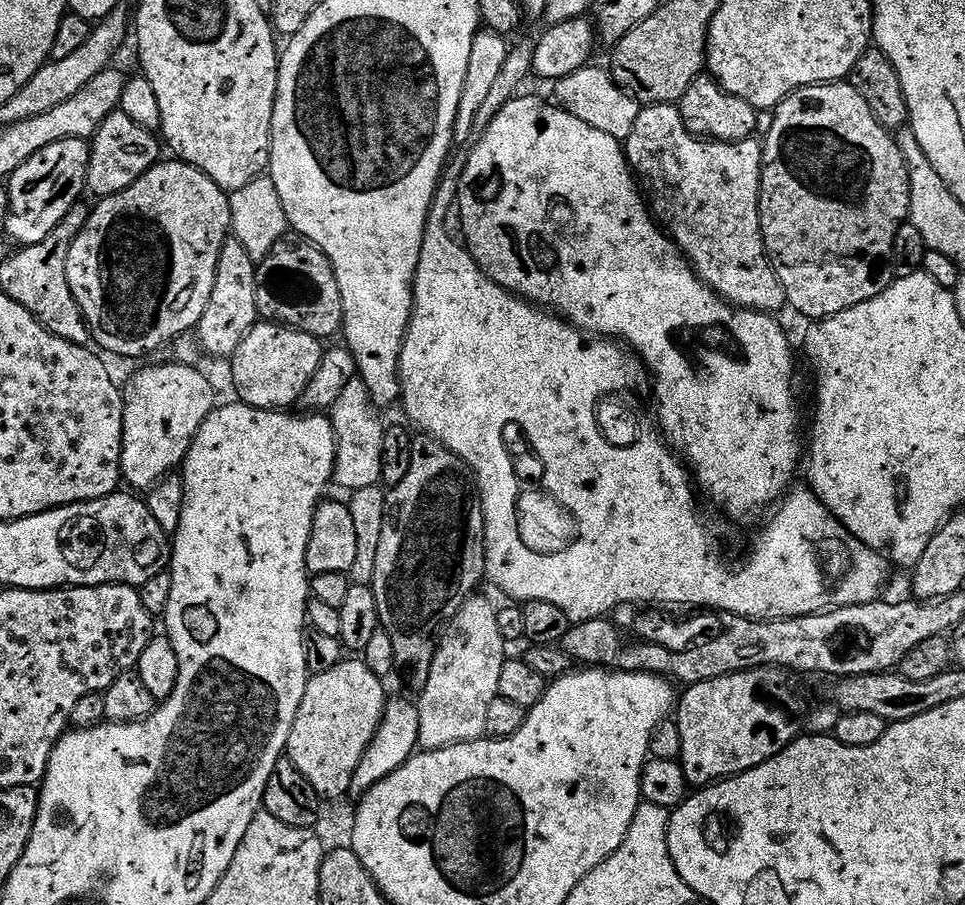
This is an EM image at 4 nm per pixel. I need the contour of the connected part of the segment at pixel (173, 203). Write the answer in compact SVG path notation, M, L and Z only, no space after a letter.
M179 158L165 159L158 162L138 182L134 182L126 190L122 190L113 196L103 197L100 204L88 213L88 221L84 223L80 233L72 239L72 245L66 258L66 278L70 282L70 290L78 302L81 312L89 325L100 327L100 344L108 352L116 356L144 356L147 352L156 352L163 344L179 338L183 332L188 332L197 327L206 314L206 306L210 302L210 294L214 294L214 282L218 274L218 262L224 249L229 243L232 232L232 201L229 193L219 188L213 180L202 170L198 170L192 164L186 164Z

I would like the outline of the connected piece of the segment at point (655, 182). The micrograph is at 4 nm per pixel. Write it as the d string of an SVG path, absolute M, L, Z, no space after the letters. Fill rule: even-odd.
M697 83L684 97L684 116L676 104L652 102L641 107L640 117L634 122L632 134L626 140L628 166L638 181L639 191L652 213L652 219L683 253L701 281L737 309L751 310L756 314L776 314L772 312L785 307L786 297L768 249L764 246L760 177L766 163L766 152L761 141L759 144L756 140L744 140L755 130L758 112L746 101L724 91L719 83L704 83ZM687 127L700 136L740 141L737 144L719 144L716 140L699 140L688 133Z

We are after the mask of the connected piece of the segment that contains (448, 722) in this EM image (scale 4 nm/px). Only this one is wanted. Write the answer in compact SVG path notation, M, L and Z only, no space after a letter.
M465 599L463 601L463 603L461 603L460 610L458 612L456 612L455 617L452 620L451 625L444 629L444 632L441 636L441 640L439 641L439 643L436 646L435 658L433 658L432 662L431 662L430 678L428 679L428 683L423 685L423 688L422 688L422 692L424 692L424 704L422 703L422 707L420 708L420 739L419 739L419 743L421 745L424 745L424 746L447 746L449 744L462 744L465 742L476 742L476 741L479 741L481 739L479 737L480 735L482 735L482 734L485 735L485 733L488 732L488 719L490 718L490 706L493 704L493 702L495 700L497 700L497 698L500 695L500 691L498 690L498 682L500 681L500 679L502 679L502 670L504 669L504 666L506 663L506 659L504 656L504 643L505 643L505 641L506 640L505 640L504 636L500 637L500 624L498 621L496 621L496 612L494 609L491 608L490 605L487 604L486 601Z

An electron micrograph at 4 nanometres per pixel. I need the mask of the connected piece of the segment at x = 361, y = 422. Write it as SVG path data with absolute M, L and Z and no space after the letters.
M353 378L340 392L340 397L330 409L330 419L336 431L335 483L352 492L377 487L382 480L382 450L385 425L376 421L377 409L363 380Z

